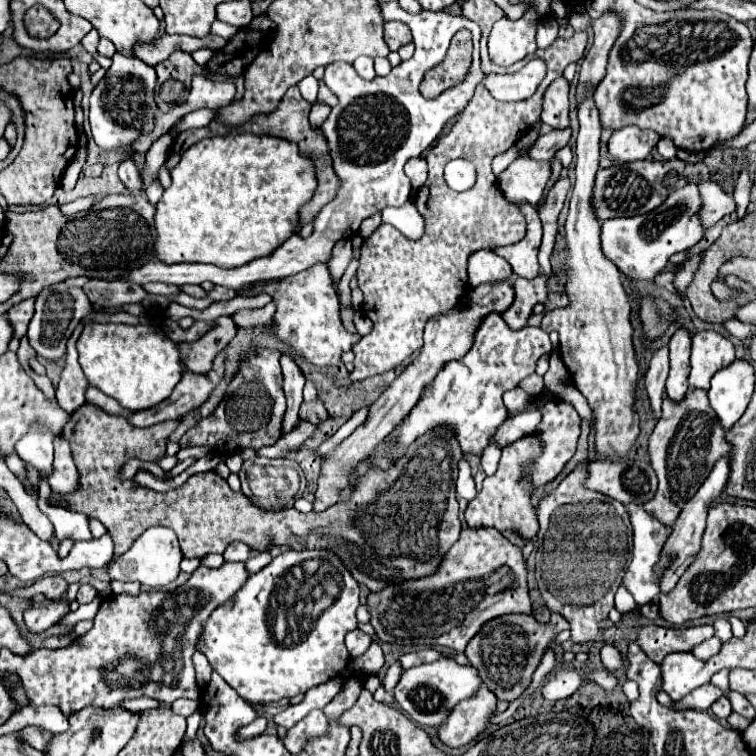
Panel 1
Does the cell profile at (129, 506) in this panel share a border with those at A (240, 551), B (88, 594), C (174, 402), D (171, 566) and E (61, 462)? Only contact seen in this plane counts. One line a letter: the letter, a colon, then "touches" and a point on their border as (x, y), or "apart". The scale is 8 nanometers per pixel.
A: touches (240, 541)
B: apart
C: touches (150, 425)
D: touches (151, 527)
E: touches (76, 467)

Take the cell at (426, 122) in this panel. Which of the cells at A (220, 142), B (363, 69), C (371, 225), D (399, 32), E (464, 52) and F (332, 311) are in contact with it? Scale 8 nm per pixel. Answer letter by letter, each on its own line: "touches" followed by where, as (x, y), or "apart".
A: touches (226, 267)
B: touches (360, 75)
C: touches (366, 218)
D: touches (406, 24)
E: touches (442, 62)
F: touches (289, 275)

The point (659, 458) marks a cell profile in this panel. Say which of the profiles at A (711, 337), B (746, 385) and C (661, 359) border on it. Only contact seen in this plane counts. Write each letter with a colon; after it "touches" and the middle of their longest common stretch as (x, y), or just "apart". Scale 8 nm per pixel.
A: touches (698, 387)
B: touches (715, 413)
C: touches (661, 410)

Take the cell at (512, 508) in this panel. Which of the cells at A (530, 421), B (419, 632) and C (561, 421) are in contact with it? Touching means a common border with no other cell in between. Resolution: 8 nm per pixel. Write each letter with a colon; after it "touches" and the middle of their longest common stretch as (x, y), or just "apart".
A: touches (518, 438)
B: touches (485, 526)
C: touches (536, 460)

